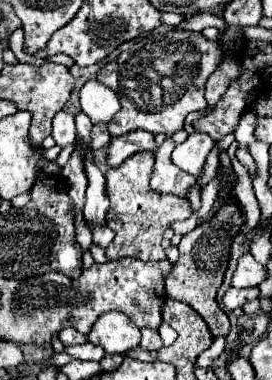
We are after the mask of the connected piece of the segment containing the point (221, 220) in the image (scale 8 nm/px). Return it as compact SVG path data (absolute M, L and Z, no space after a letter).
M232 196L226 198L226 204L218 210L218 214L198 228L194 228L190 234L186 234L178 246L180 260L174 264L172 272L166 278L166 294L174 300L180 300L188 306L192 306L208 324L214 338L228 336L230 334L230 320L228 316L218 308L216 292L222 284L222 276L228 264L228 252L232 244L232 236L242 228L244 220L240 214L240 208L232 204Z

